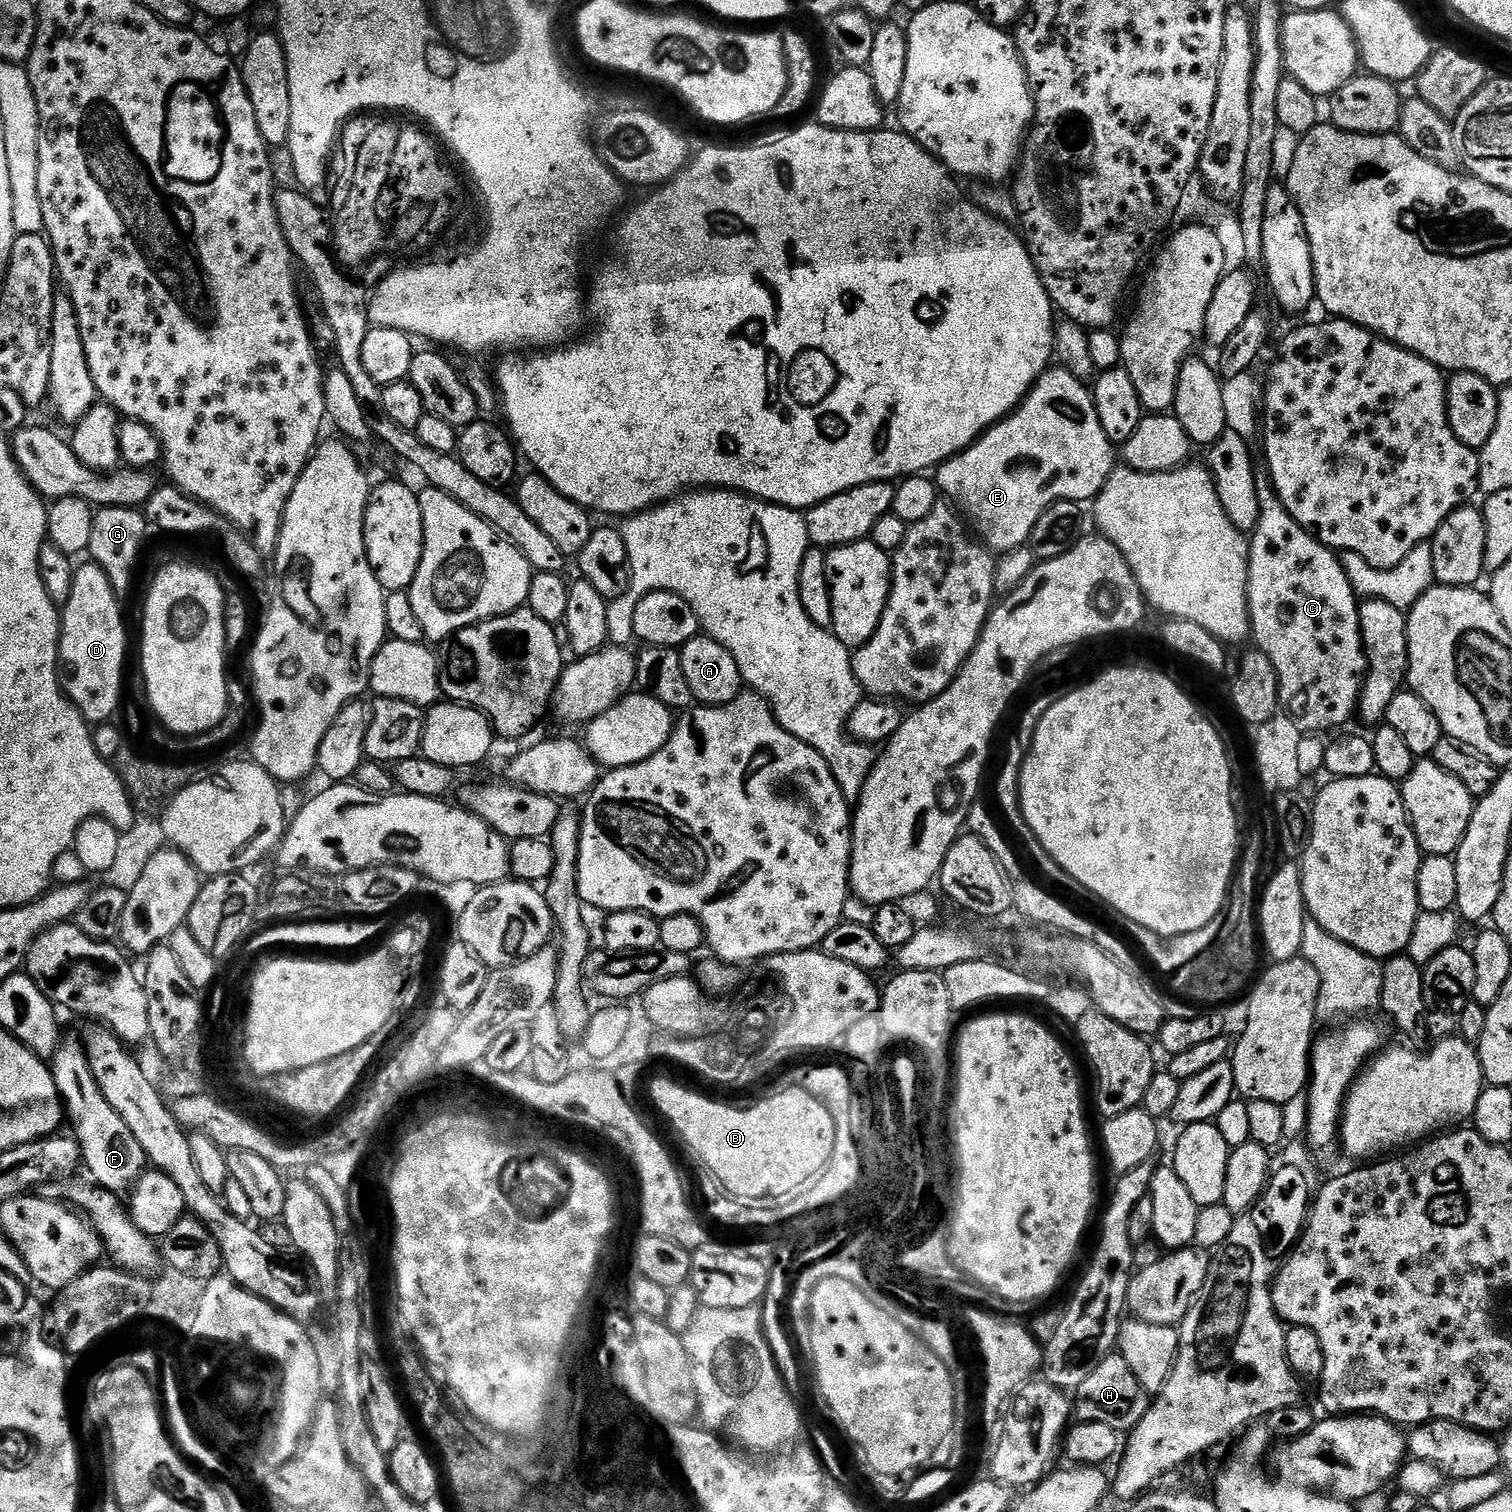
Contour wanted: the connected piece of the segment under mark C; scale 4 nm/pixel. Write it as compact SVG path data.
M1257 471L1256 489L1258 490L1258 502L1260 503L1260 517L1256 523L1256 529L1250 533L1248 546L1248 616L1252 620L1251 643L1256 643L1253 645L1270 660L1270 666L1274 668L1276 681L1280 687L1280 703L1283 711L1291 716L1302 734L1340 728L1351 716L1355 717L1357 715L1360 702L1360 686L1366 671L1364 643L1360 637L1360 604L1358 603L1358 597L1352 588L1350 578L1346 576L1346 570L1342 566L1339 555L1333 549L1327 548L1322 541L1309 534L1284 509L1284 504L1276 495L1276 490L1272 487L1272 478L1267 471Z

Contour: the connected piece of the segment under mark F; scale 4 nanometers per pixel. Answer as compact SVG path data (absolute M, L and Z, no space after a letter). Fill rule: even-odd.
M65 1037L51 1058L50 1067L67 1121L70 1124L72 1122L73 1135L80 1143L83 1165L91 1174L89 1177L110 1192L122 1194L129 1191L147 1169L147 1156L131 1133L130 1126L126 1125L102 1094L102 1088L90 1069L83 1041L79 1037Z

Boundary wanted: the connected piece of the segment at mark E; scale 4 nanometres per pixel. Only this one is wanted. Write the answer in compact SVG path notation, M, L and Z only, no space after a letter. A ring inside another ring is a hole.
M1052 366L1041 374L1035 388L1011 416L993 424L965 452L944 461L935 469L934 479L937 489L949 496L945 497L963 513L975 535L993 553L1003 554L1027 545L1030 530L1034 530L1038 518L1042 518L1042 514L1054 502L1095 501L1096 495L1104 489L1104 484L1117 467L1118 461L1112 452L1115 452L1114 446L1106 438L1102 422L1098 422L1098 410L1089 385L1067 368Z

